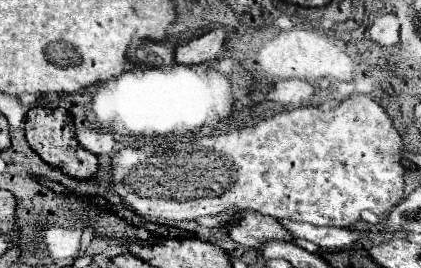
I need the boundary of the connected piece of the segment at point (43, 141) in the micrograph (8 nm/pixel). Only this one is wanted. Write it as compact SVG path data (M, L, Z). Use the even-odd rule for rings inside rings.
M34 106L28 110L26 114L26 122L24 122L24 130L26 130L26 140L32 146L32 150L36 150L36 154L52 164L62 168L64 174L72 176L72 178L92 178L96 174L96 156L92 152L88 152L74 136L74 122L72 122L72 114L66 108L46 108L46 106Z

